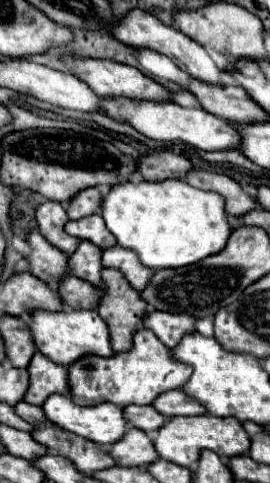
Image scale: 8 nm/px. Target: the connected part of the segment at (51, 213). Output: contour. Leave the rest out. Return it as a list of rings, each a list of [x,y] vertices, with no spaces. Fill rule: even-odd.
[[[44,201],[36,207],[38,231],[44,235],[44,239],[48,239],[48,243],[52,243],[54,247],[58,247],[60,251],[70,255],[76,249],[78,239],[70,237],[64,231],[66,221],[68,221],[68,215],[62,209],[62,205],[56,201]]]

